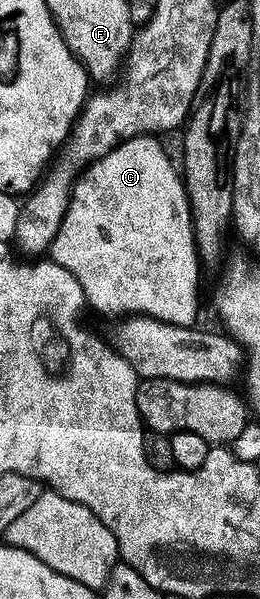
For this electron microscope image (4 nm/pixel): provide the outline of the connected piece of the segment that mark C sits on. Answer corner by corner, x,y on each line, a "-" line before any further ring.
141,137
122,143
107,155
104,159
97,159
77,178
76,186
72,188
72,204
66,213
64,227
58,233
58,237
52,242
50,252
51,262
62,265
78,281
84,290
84,298
92,303
104,315
120,315
116,317
135,317
146,315
150,319
161,319
163,323
173,323
179,327
196,327
196,314
200,311
200,271
202,272
202,260
196,241
196,229
192,218
192,207
188,202
188,189
179,170
172,168
168,155
160,145
161,140
156,137

